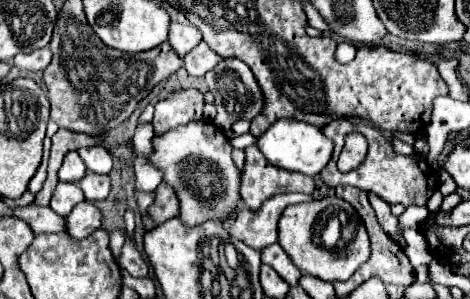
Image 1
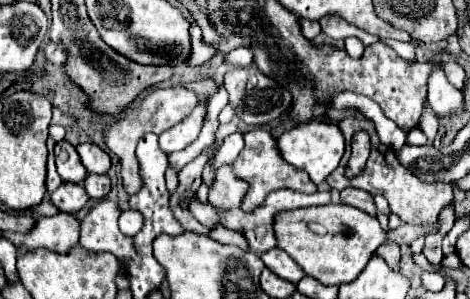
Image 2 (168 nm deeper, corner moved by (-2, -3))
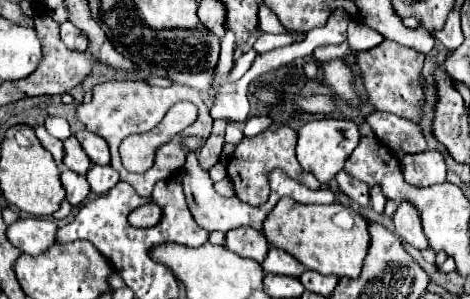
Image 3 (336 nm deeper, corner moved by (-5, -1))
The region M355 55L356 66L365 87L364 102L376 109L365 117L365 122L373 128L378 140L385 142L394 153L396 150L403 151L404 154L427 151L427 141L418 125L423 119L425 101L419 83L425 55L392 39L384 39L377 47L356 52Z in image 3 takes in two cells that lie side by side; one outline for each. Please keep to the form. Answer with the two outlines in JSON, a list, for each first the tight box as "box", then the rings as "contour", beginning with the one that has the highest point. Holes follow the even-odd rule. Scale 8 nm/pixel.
[{"box":[355,39,425,123],"contour":[[[384,39],[377,47],[355,53],[357,67],[363,80],[365,99],[378,111],[397,115],[403,120],[421,123],[423,119],[423,90],[419,83],[419,75],[423,67],[425,55],[404,47],[392,39]]]},{"box":[365,110,428,154],"contour":[[[378,110],[369,113],[365,122],[373,128],[378,140],[385,142],[394,153],[396,150],[403,151],[404,154],[428,150],[423,131],[417,123]]]}]

